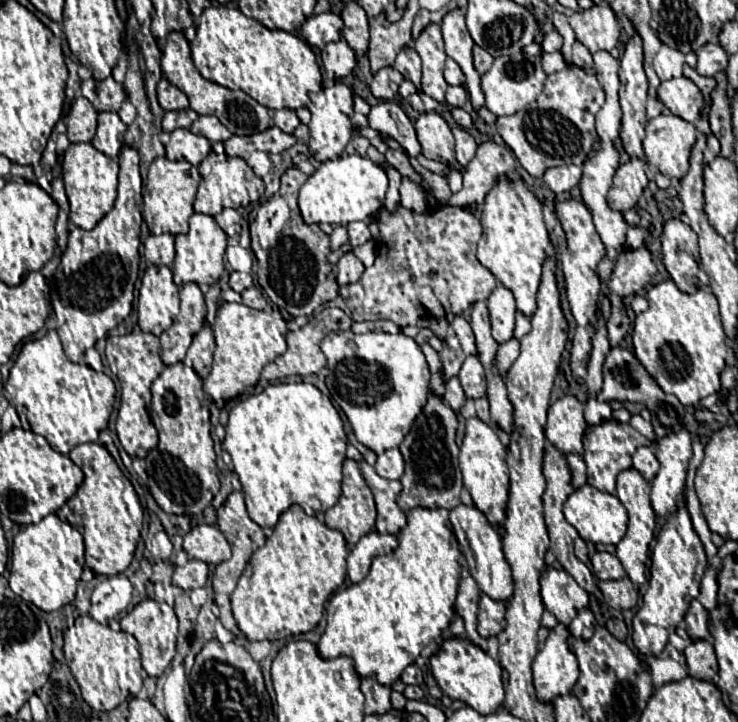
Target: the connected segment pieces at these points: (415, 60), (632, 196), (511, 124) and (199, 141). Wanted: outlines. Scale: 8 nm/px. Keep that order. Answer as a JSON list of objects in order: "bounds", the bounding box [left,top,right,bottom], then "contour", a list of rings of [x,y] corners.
[{"bounds":[394,46,422,86],"contour":[[[404,46],[398,56],[396,56],[396,62],[394,62],[394,68],[404,76],[404,78],[410,78],[416,86],[422,78],[422,72],[420,72],[420,56],[418,52],[412,48],[412,46]]]},{"bounds":[608,160,646,212],"contour":[[[628,160],[616,170],[612,188],[608,190],[608,204],[612,210],[626,212],[638,204],[644,192],[638,174],[644,174],[644,166],[646,160]]]},{"bounds":[496,64,604,178],"contour":[[[570,64],[564,70],[548,76],[546,86],[542,94],[536,98],[534,108],[518,110],[512,116],[498,118],[496,130],[512,148],[522,168],[530,176],[542,178],[542,174],[552,166],[582,166],[596,138],[594,118],[602,108],[604,98],[604,90],[598,84],[596,76],[590,74],[586,68]]]},{"bounds":[166,130,210,166],"contour":[[[174,130],[170,134],[170,142],[166,144],[166,156],[170,160],[186,160],[192,166],[198,166],[210,150],[210,142],[190,130]]]}]

